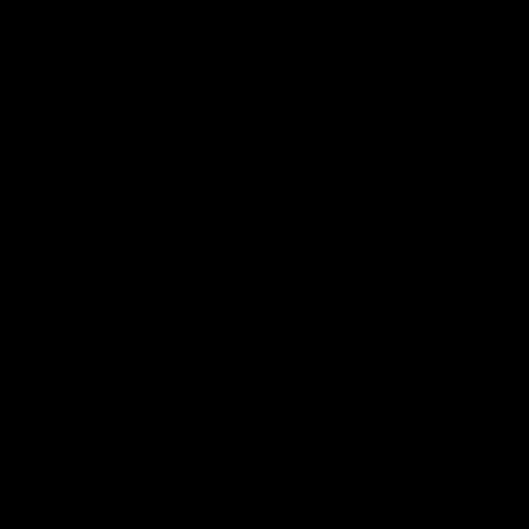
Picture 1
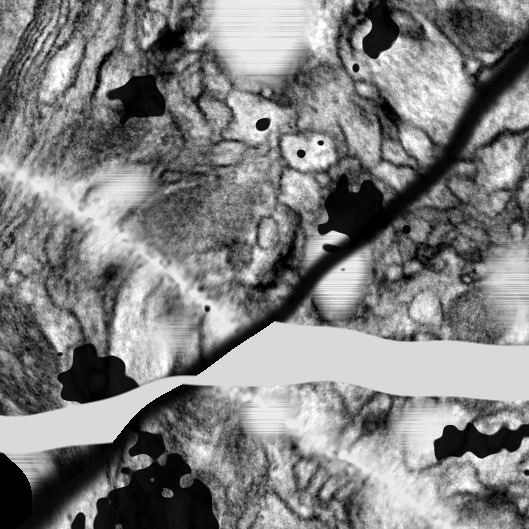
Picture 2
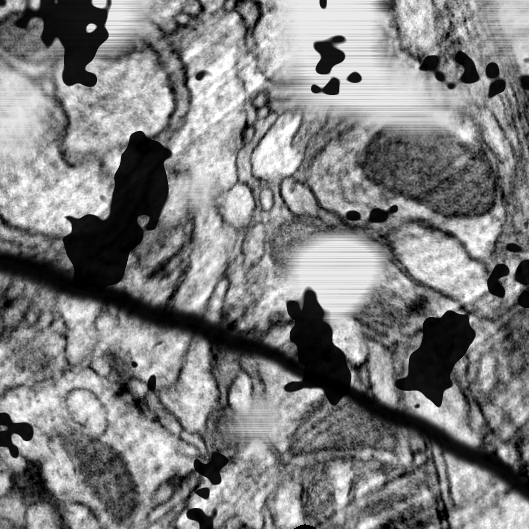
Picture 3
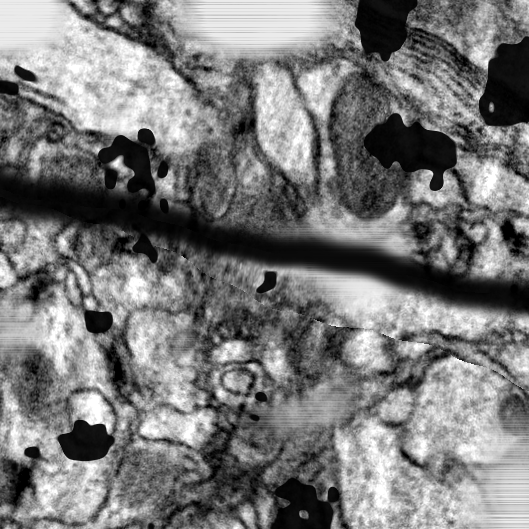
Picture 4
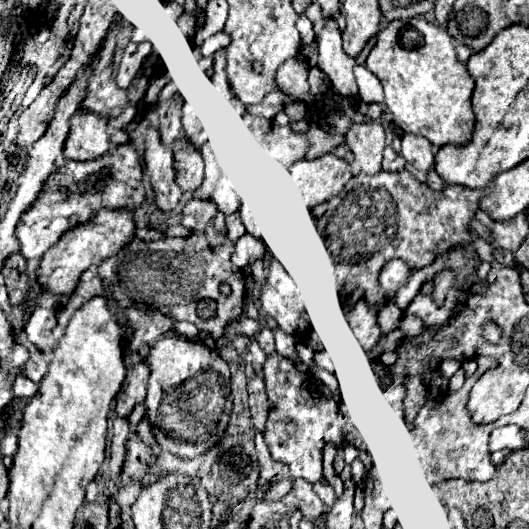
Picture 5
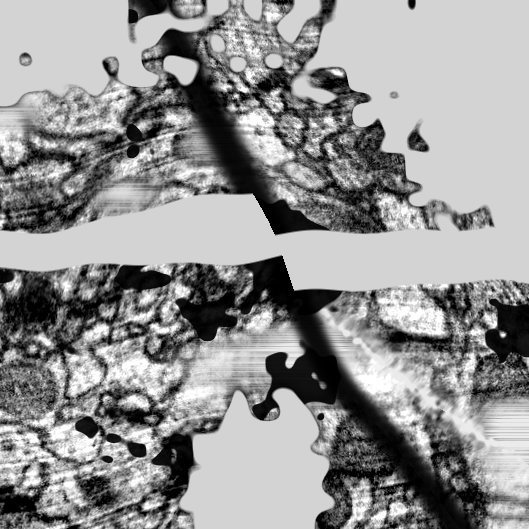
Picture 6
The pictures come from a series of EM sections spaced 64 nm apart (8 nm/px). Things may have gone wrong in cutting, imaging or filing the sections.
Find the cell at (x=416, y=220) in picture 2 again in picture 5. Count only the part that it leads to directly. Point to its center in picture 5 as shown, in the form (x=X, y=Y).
(x=445, y=281)

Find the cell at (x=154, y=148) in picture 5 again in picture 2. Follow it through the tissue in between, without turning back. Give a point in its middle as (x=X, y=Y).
(x=183, y=109)

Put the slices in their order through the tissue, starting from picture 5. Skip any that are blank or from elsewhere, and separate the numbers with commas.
5, 2, 6, 4, 3

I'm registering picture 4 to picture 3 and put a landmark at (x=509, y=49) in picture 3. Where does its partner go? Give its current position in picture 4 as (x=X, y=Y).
(x=481, y=72)

